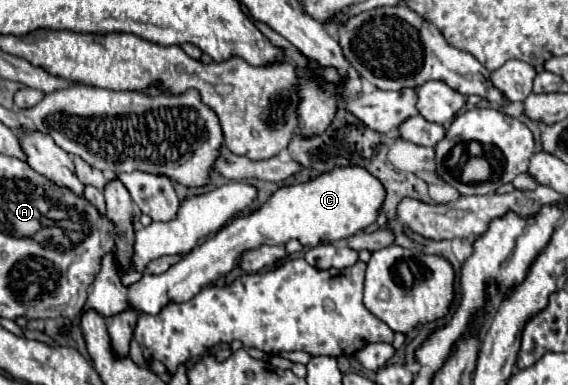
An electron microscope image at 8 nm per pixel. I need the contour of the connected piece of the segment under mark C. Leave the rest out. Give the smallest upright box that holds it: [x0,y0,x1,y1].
[85,167,385,317]

